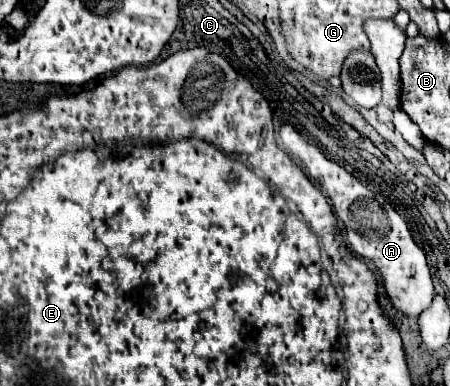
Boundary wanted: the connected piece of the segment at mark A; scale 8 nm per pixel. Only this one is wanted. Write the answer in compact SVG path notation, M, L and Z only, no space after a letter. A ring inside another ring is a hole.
M282 124L280 140L282 140L282 148L294 160L302 162L308 176L322 184L322 188L326 190L326 194L332 202L336 216L346 224L350 250L354 252L354 256L358 256L378 268L380 276L384 278L384 286L386 286L386 292L388 292L392 304L402 314L414 316L414 318L422 310L426 310L434 296L430 268L426 264L426 256L424 256L422 248L416 246L406 222L398 216L398 212L390 204L376 202L374 194L360 180L356 180L352 174L348 174L336 162L330 162L328 158L324 158L324 154L316 146L308 144L292 124Z

